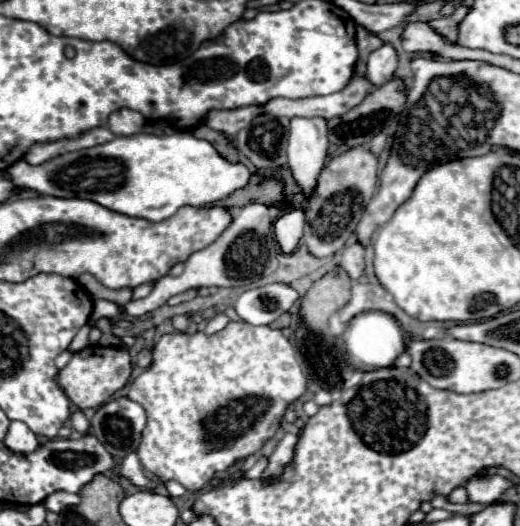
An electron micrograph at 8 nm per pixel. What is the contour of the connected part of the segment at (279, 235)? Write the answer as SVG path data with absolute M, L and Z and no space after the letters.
M288 211L274 223L274 233L276 233L276 241L280 249L284 253L292 253L298 247L300 237L304 233L304 213Z

